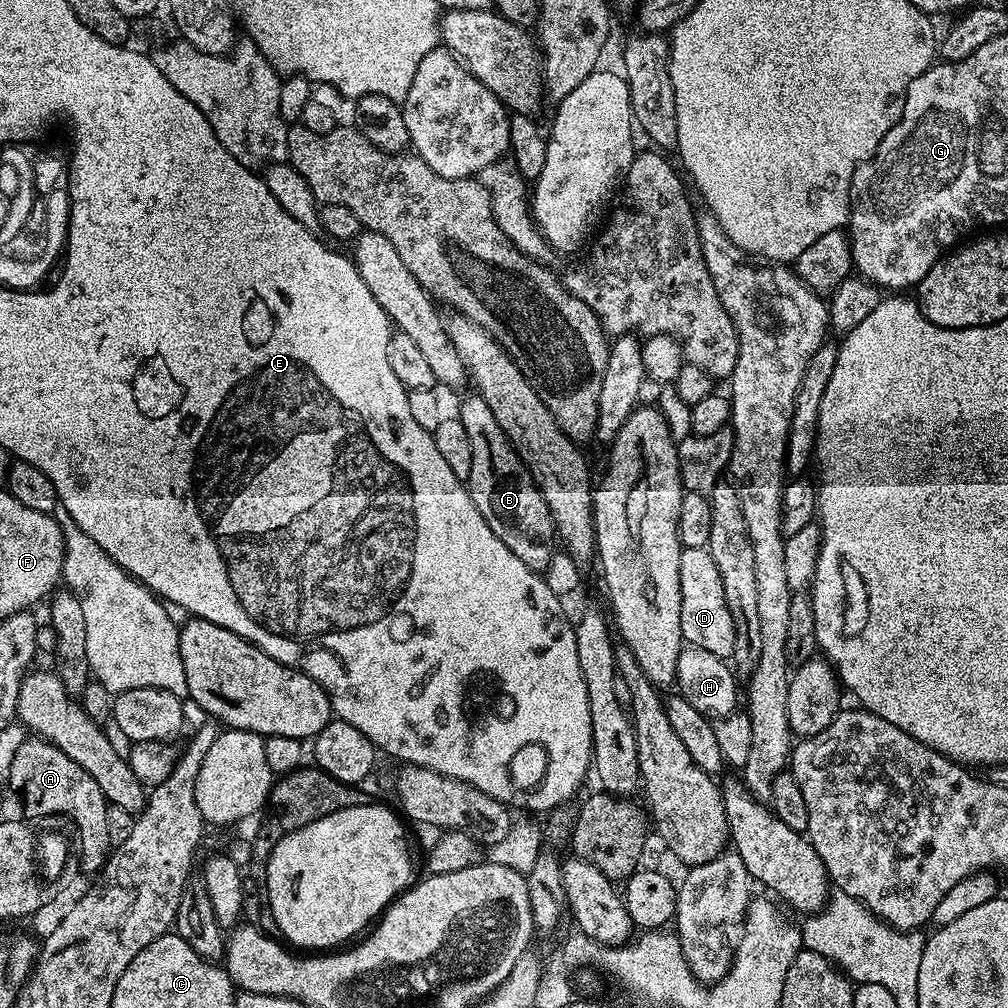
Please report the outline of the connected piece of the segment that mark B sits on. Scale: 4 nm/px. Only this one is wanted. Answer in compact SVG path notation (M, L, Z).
M471 395L461 402L460 412L458 412L462 427L470 437L472 451L470 474L466 481L470 498L478 514L486 518L486 526L490 526L490 530L494 530L494 534L498 534L498 538L502 538L502 542L506 542L506 546L510 546L510 550L514 550L514 554L518 554L518 558L522 558L522 562L526 562L528 568L534 572L543 573L554 555L554 549L548 545L548 539L553 539L554 529L552 515L546 506L546 498L542 498L540 487L534 482L530 470L524 465L524 459L516 453L514 446L506 438L502 426L498 426L490 406L486 406L486 402L480 395Z

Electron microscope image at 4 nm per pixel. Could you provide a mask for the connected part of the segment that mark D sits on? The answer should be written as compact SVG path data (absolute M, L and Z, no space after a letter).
M684 548L680 553L680 589L682 590L682 634L684 644L710 650L715 656L731 657L734 650L734 618L730 618L730 606L726 606L726 594L722 591L722 574L714 566L707 548Z

